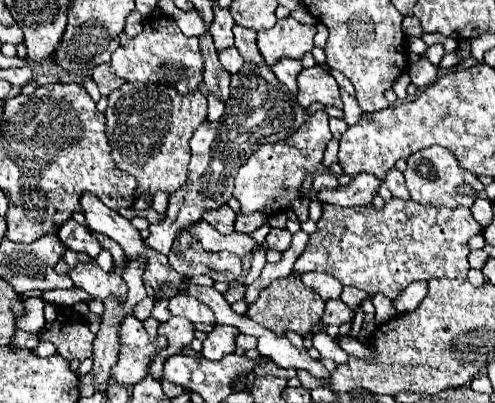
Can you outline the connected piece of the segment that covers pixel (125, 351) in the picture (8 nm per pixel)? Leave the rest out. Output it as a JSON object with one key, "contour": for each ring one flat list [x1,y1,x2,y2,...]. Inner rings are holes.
{"contour":[[132,314,122,318,122,326,118,330,120,352,118,362,112,366,112,378,124,386,134,386,148,374,150,360,167,346,164,336,158,335,157,340,148,340,148,332,142,322]]}

